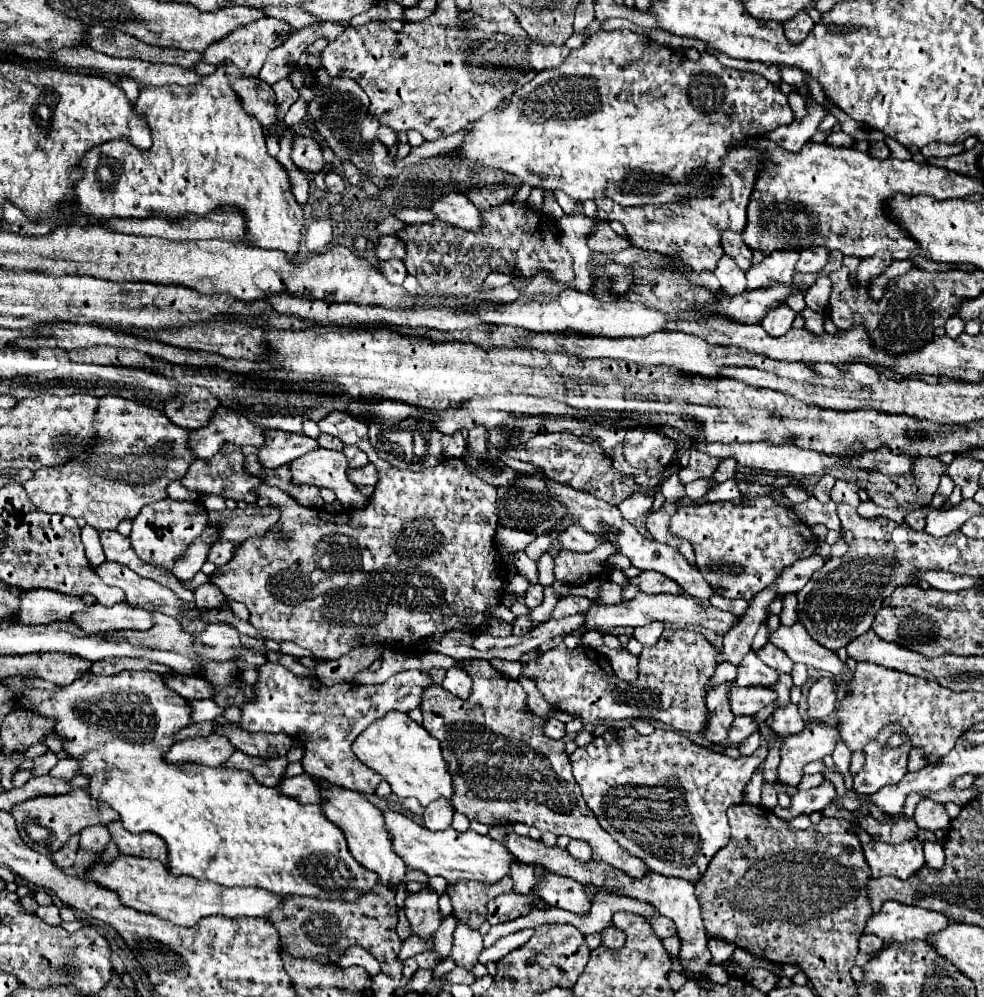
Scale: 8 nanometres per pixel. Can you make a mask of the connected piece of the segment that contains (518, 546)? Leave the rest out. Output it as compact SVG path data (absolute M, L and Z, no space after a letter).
M502 526L498 528L498 536L502 538L502 546L500 546L502 554L524 550L536 538L534 534L530 534L526 530L504 530Z

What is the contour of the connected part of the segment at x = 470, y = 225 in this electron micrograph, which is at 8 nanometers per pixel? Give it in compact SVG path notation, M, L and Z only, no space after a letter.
M450 192L428 204L428 210L440 220L462 230L478 230L480 226L480 210L462 194Z

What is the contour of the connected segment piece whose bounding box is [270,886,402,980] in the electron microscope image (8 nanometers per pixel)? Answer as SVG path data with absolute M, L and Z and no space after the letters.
M378 886L362 894L356 902L342 900L318 900L318 898L290 898L274 918L270 918L280 934L282 948L288 954L300 958L312 958L320 964L334 964L352 944L368 950L382 966L382 972L394 980L402 980L402 964L398 962L398 952L402 942L396 934L398 908L394 902L394 892Z

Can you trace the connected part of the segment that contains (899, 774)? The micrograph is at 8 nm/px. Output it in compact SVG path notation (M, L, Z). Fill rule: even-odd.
M900 724L884 726L878 736L864 746L864 768L854 776L854 790L862 794L874 794L886 784L898 784L906 776L906 758L910 754L910 740ZM892 734L902 736L902 746L890 750L886 748L886 740Z

